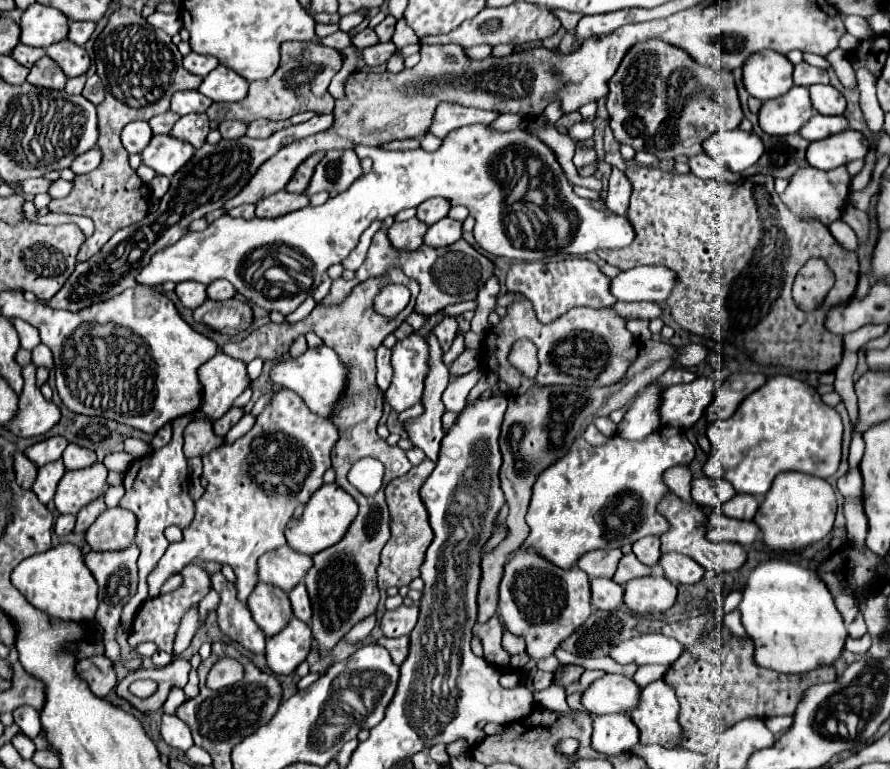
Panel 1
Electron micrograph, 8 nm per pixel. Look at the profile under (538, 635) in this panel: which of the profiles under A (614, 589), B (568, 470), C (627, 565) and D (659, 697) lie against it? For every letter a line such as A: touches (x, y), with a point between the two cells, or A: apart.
A: touches (590, 595)
B: touches (546, 559)
C: apart
D: apart

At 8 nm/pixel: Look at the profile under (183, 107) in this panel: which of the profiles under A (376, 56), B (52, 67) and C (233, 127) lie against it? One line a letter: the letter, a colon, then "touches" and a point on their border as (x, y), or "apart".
A: apart
B: apart
C: apart

